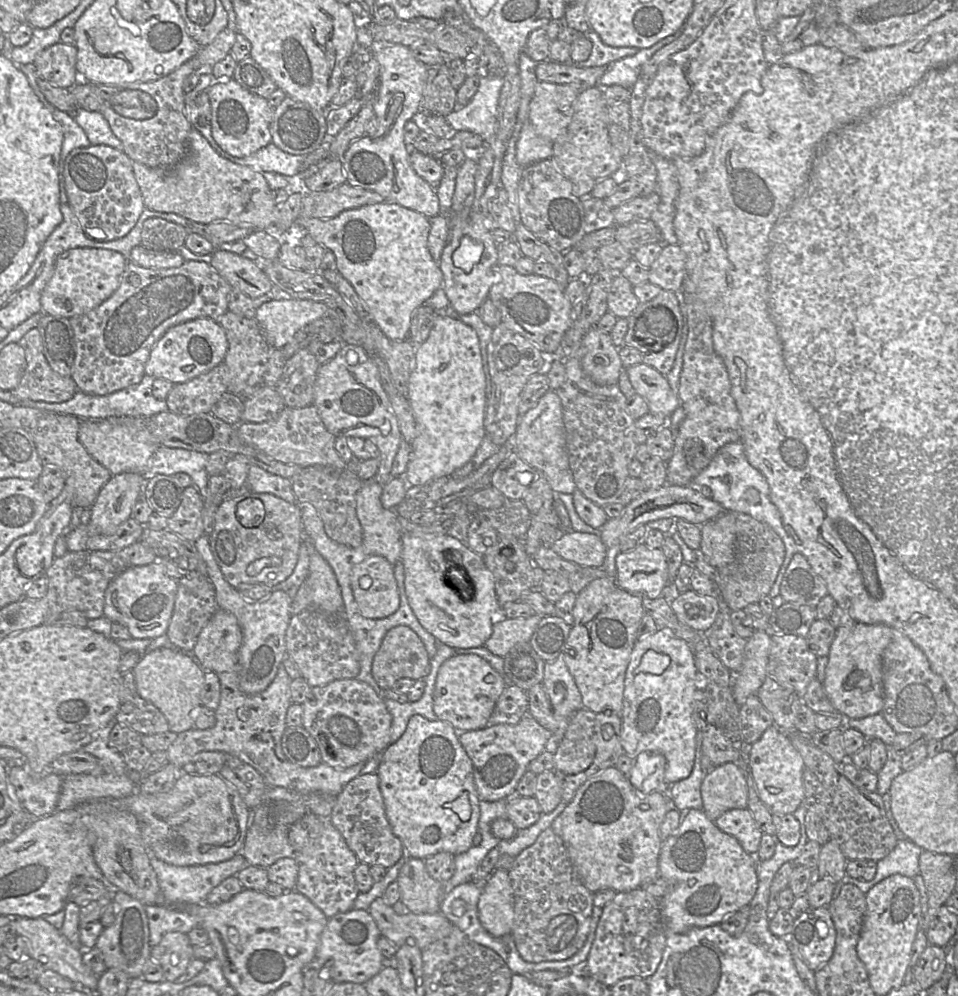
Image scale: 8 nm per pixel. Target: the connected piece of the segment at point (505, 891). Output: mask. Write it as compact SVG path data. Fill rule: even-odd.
M494 869L482 884L478 918L493 937L502 937L512 932L514 894L508 870Z

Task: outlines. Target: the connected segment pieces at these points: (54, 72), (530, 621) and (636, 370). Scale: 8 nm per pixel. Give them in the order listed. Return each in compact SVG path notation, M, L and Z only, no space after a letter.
M58 42L40 52L34 65L39 77L55 86L71 89L77 82L81 82L76 61L76 46Z
M534 614L529 618L506 618L494 623L492 634L484 647L494 655L505 657L515 645L530 641L543 617Z
M641 363L628 367L626 372L636 393L646 400L649 413L669 418L680 406L666 376L652 366Z

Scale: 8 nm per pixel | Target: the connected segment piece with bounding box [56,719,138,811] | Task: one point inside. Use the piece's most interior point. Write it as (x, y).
(114, 783)

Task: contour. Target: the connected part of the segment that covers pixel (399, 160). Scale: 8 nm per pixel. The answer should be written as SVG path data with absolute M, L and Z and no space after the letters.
M375 44L371 51L380 66L373 102L379 129L372 137L364 135L355 140L342 156L346 183L376 192L384 198L384 202L397 203L427 218L437 216L441 209L436 191L412 168L404 142L406 123L421 109L428 66L417 60L410 48L402 44Z

